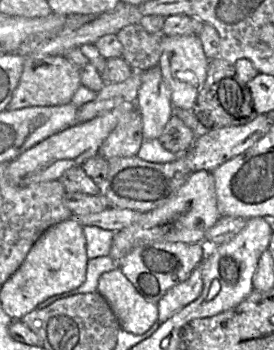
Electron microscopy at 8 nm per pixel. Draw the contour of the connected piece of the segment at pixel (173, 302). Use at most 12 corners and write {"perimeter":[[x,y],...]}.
{"perimeter":[[200,263],[157,303],[160,325],[200,296]]}

